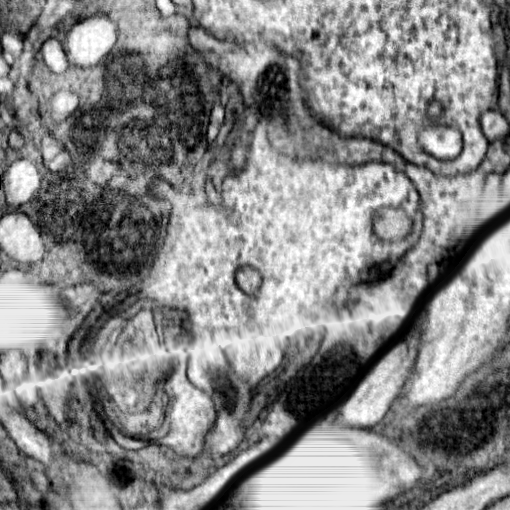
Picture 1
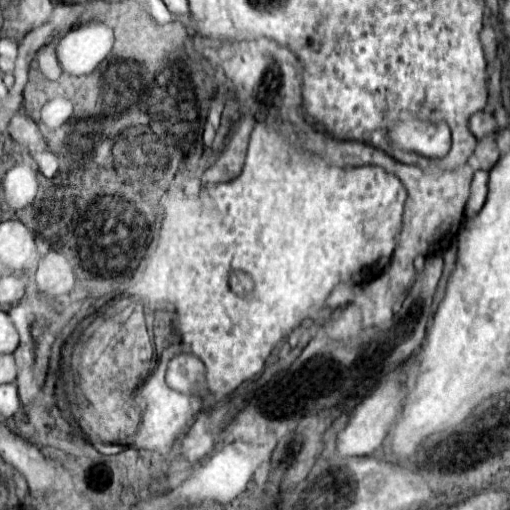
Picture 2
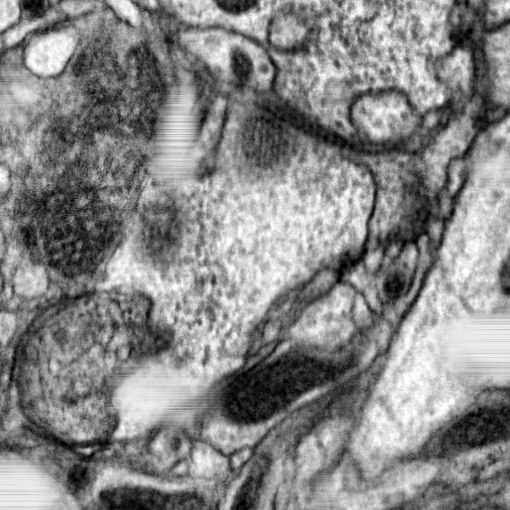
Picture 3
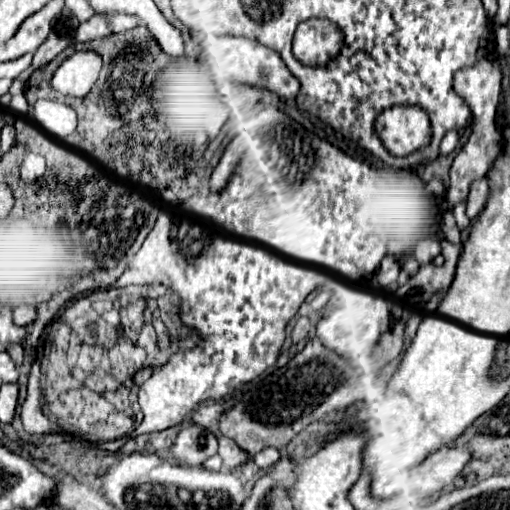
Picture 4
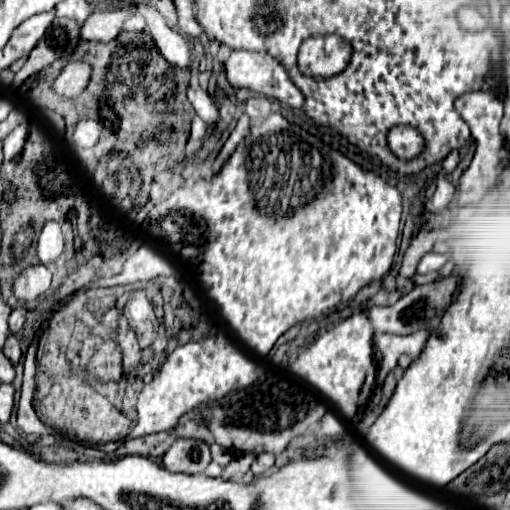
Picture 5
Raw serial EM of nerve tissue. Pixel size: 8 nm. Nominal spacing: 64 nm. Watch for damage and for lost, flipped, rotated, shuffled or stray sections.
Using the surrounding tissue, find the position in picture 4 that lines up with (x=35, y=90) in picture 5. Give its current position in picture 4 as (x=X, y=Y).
(x=45, y=83)

